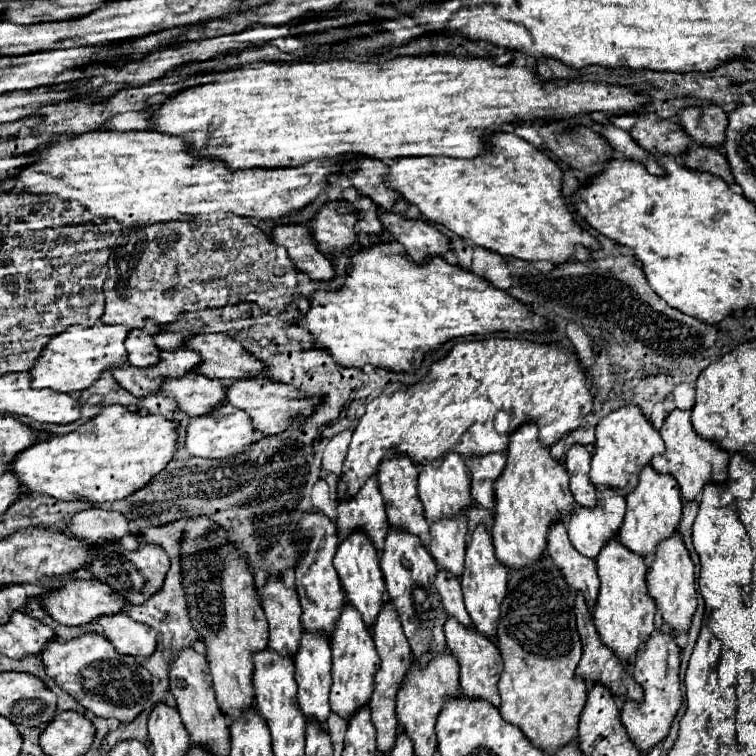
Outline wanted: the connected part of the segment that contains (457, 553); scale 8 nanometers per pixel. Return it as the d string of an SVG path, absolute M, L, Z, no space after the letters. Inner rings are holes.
M444 516L430 524L430 534L432 540L428 548L438 568L450 570L454 576L460 576L464 568L464 550L468 536L466 516Z

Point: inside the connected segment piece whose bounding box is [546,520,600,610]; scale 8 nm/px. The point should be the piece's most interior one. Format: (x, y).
(581, 573)

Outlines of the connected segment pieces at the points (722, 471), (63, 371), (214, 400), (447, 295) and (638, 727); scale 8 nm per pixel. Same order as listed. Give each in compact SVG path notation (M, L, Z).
M672 410L660 428L660 436L666 444L666 450L652 458L652 466L656 472L670 472L678 480L684 500L694 500L702 492L702 486L706 482L726 480L726 466L730 454L722 450L716 442L702 440L702 436L696 434L696 430L690 424L690 410Z
M96 322L94 326L88 326L88 328L70 326L66 332L52 336L48 344L42 348L40 358L34 360L34 366L28 372L32 378L30 386L50 388L54 392L66 392L66 394L80 392L92 386L102 370L108 370L112 366L126 362L124 338L128 336L128 330L130 328Z
M186 372L182 378L164 380L160 394L170 396L178 402L180 410L188 416L202 416L210 412L210 408L222 404L222 388L224 380L206 378L196 372Z
M376 242L376 244L370 244L368 248L360 248L356 254L350 256L350 268L344 276L344 286L338 288L338 290L332 290L332 292L314 292L312 300L310 300L310 308L306 314L302 314L296 322L300 328L308 330L316 342L318 348L326 350L336 364L340 366L354 366L354 368L362 368L364 364L372 364L372 366L378 366L378 368L386 368L386 370L394 370L394 372L408 372L414 368L414 364L418 364L422 360L422 356L434 348L438 348L440 344L444 344L446 340L450 338L460 338L460 336L472 336L472 334L490 334L490 332L498 332L498 330L506 330L506 332L524 332L524 330L538 330L544 326L544 320L532 312L528 312L518 300L514 300L512 296L508 296L506 292L494 288L490 282L486 282L484 278L478 278L476 274L460 268L460 266L452 266L448 264L444 258L440 256L428 256L424 262L414 262L402 248L402 244L398 242Z
M654 630L642 648L636 654L636 660L632 664L632 676L644 690L644 700L634 702L634 700L624 700L624 706L620 710L622 724L632 738L632 742L646 752L660 740L668 736L670 724L682 706L682 696L680 696L680 680L678 680L678 668L680 668L680 648L674 642L674 636L668 630Z

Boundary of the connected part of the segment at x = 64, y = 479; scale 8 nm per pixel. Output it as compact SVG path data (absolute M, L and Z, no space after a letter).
M100 406L98 414L74 432L42 438L26 450L18 452L18 456L14 456L14 460L10 462L10 472L24 488L36 494L48 494L58 500L88 500L94 504L114 502L142 488L152 480L154 474L164 470L176 450L174 428L174 422L166 420L164 416L140 416L136 412L128 412L124 406Z

